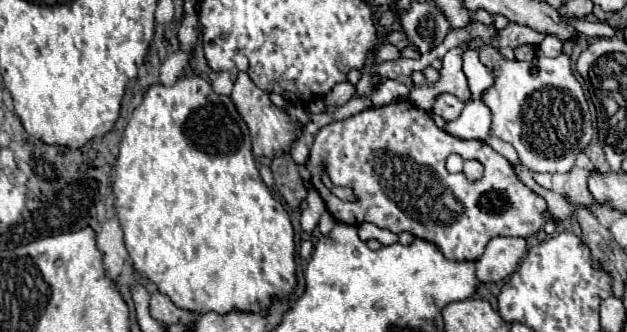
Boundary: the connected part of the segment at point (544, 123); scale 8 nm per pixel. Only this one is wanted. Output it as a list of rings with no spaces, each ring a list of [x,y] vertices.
[[[473,41],[469,47],[477,47],[481,61],[495,73],[495,85],[483,95],[485,105],[491,109],[493,115],[493,135],[499,139],[511,143],[521,159],[521,165],[527,167],[533,173],[569,173],[573,169],[575,157],[581,149],[591,141],[593,129],[591,129],[591,113],[587,107],[587,99],[583,95],[583,89],[579,81],[573,77],[571,71],[571,55],[561,53],[557,57],[545,57],[539,55],[535,61],[505,61],[497,49]]]

